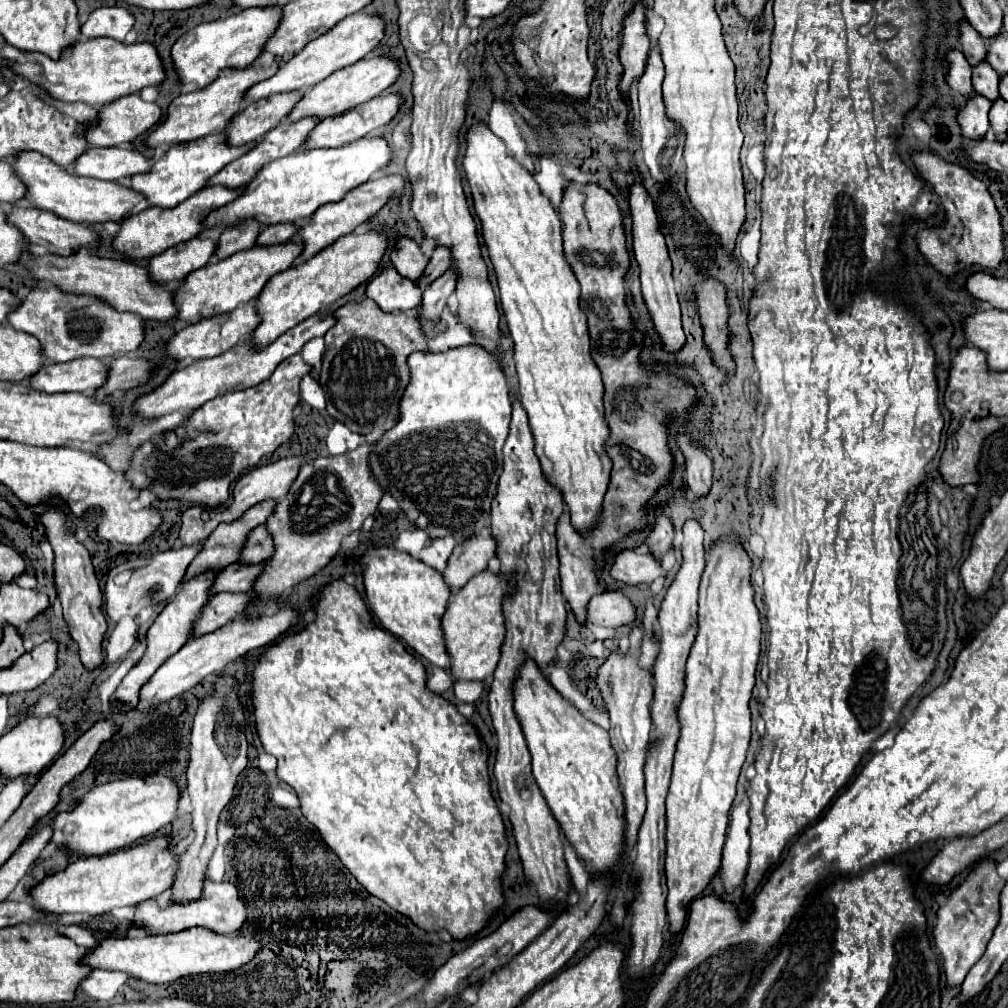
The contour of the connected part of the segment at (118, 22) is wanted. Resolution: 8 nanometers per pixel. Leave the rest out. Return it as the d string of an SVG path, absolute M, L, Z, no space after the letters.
M99 7L81 25L81 35L89 37L111 37L123 41L133 27L133 15L123 7Z

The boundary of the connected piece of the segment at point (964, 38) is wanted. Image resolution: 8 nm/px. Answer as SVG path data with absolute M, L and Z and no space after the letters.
M967 19L959 21L959 31L961 31L961 51L965 55L965 59L975 65L979 63L981 59L985 59L985 39L969 25Z

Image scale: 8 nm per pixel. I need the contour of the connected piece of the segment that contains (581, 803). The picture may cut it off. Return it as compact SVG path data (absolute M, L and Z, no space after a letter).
M527 657L523 667L519 667L519 675L513 681L513 709L523 727L527 747L533 757L533 777L553 813L563 833L571 841L577 855L591 863L591 873L599 873L605 869L613 869L619 863L619 853L623 847L623 795L617 781L617 759L611 749L609 733L597 723L589 721L575 705L571 705L553 685L551 681L537 669L535 661Z

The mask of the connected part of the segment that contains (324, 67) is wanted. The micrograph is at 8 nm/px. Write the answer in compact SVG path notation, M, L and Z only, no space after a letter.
M359 11L355 15L349 15L343 21L339 21L339 25L331 27L331 31L323 33L323 37L317 37L317 41L309 41L301 49L301 53L295 53L289 61L281 63L273 77L251 85L243 97L249 101L257 101L263 97L271 97L275 93L307 91L309 87L313 87L319 81L323 81L325 77L329 77L333 71L343 69L351 63L357 63L361 57L371 53L379 45L381 39L383 39L383 19L381 17L367 13L367 11Z

